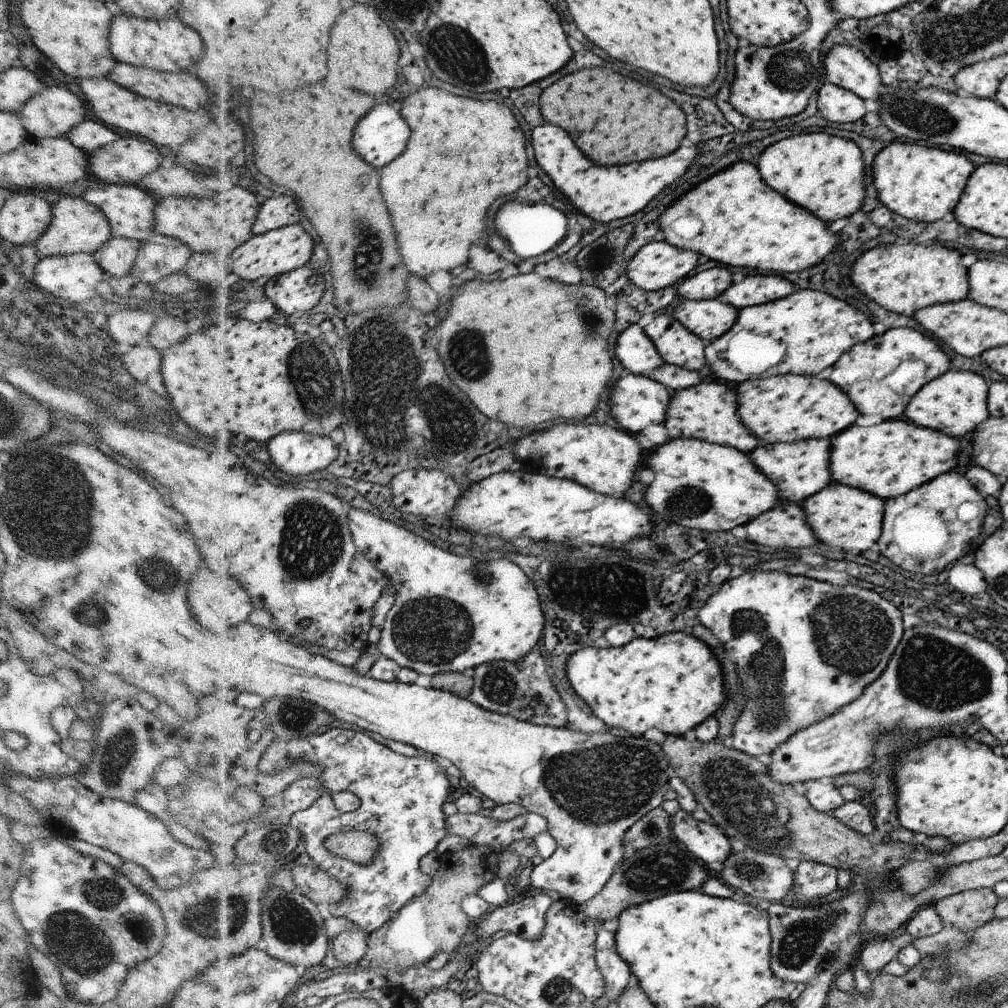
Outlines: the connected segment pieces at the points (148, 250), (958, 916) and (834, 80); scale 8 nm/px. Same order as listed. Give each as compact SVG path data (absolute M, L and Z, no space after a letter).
M152 234L141 244L131 273L154 287L167 276L182 271L192 255L190 247L181 240Z
M970 889L939 900L939 916L961 931L975 931L998 916L997 893L992 889Z
M834 46L823 60L825 81L854 92L862 100L878 102L882 78L876 64L862 56L855 47Z

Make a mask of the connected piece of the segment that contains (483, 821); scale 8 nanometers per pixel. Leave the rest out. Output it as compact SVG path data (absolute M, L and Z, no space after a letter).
M458 813L448 819L449 835L466 836L473 845L505 848L530 840L547 830L540 814L524 813L512 820L499 821L476 813Z

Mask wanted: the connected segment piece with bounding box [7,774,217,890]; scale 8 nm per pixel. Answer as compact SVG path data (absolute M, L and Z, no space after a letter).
M12 774L7 777L7 780L12 792L22 794L30 802L30 805L40 812L41 816L48 816L48 826L56 824L56 818L58 818L60 830L62 830L64 824L72 826L73 839L79 839L104 848L104 850L110 850L110 852L118 854L123 861L134 862L146 868L148 874L154 878L154 881L162 890L174 890L174 888L180 888L184 884L190 884L190 878L194 874L198 874L200 870L208 870L208 868L217 864L216 851L208 852L204 849L196 849L182 844L170 834L166 822L152 813L148 813L133 804L128 804L128 802L116 800L116 797L114 797L114 800L112 800L112 797L102 797L100 794L92 792L90 788L86 788L73 776L32 780L29 776Z

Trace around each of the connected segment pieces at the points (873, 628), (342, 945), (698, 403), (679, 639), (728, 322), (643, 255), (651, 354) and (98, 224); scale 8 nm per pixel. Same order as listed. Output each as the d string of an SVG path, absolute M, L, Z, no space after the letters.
M754 569L753 571L745 571L744 574L737 578L729 579L728 582L720 586L715 592L716 594L713 594L702 607L702 610L698 612L698 618L735 658L743 687L746 688L745 696L749 698L746 708L742 710L742 714L740 714L734 726L732 747L751 757L763 759L765 764L768 765L771 761L773 750L779 744L792 737L796 731L824 720L824 716L830 716L836 708L840 708L840 706L844 706L859 698L865 688L884 672L893 655L894 648L902 640L902 632L904 632L902 630L904 628L902 626L902 616L900 616L900 610L896 606L892 606L888 600L877 592L870 592L869 589L863 589L855 585L836 586L827 581L811 579L806 577L806 575L792 575L784 571Z
M362 928L342 933L332 941L331 960L340 960L344 964L360 964L369 952L369 936Z
M700 381L690 388L673 391L663 422L669 438L705 440L709 443L737 448L745 454L756 451L763 443L754 432L748 432L739 419L736 399L734 384L720 384L720 382Z
M673 632L666 633L660 636L656 636L653 639L645 639L643 637L634 637L627 645L621 647L608 647L608 648L596 648L593 646L586 646L582 648L580 652L575 652L572 658L569 660L569 677L570 682L574 685L574 690L588 706L594 712L594 715L600 718L602 722L605 722L610 728L616 730L622 728L626 730L630 736L640 737L648 728L658 728L660 732L664 732L667 735L683 736L690 728L696 728L700 724L704 723L706 719L710 719L712 714L716 710L722 708L722 704L726 702L726 690L724 690L724 680L722 680L722 668L720 668L720 662L716 660L716 656L712 654L710 647L706 645L698 637L689 635L685 632Z
M721 298L686 299L676 306L673 316L702 340L712 342L725 335L737 322L740 311Z
M665 240L652 241L640 247L626 272L638 288L660 291L671 284L682 282L698 266L698 255Z
M638 323L617 335L616 356L620 364L635 375L645 375L664 363L653 339Z
M66 196L52 204L53 219L48 230L35 242L35 247L44 257L68 253L93 253L112 235L106 215L80 196Z

